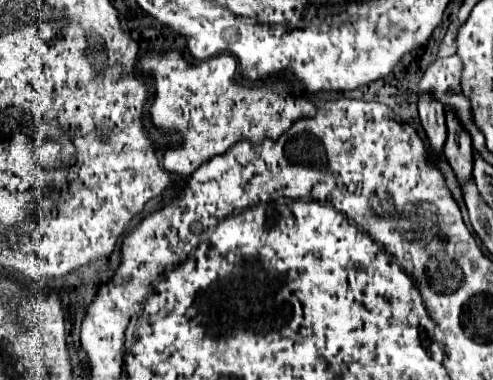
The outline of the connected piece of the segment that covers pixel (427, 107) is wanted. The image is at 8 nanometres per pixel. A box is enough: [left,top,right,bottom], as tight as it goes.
[418,94,446,156]

